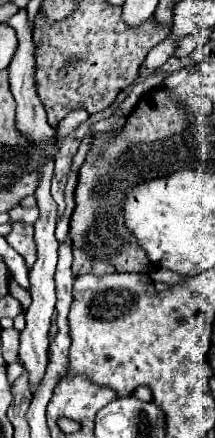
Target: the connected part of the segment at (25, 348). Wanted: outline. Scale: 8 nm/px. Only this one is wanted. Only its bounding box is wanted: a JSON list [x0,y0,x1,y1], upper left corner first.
[20,159,58,389]

